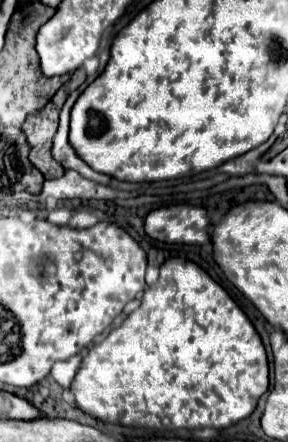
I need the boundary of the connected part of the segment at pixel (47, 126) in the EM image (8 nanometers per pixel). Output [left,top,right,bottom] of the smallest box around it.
[23,86,69,180]

